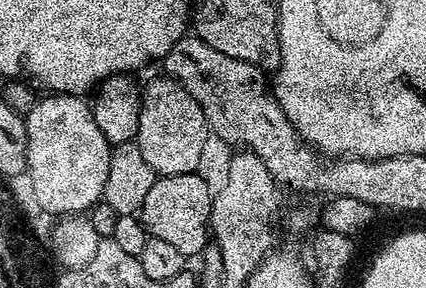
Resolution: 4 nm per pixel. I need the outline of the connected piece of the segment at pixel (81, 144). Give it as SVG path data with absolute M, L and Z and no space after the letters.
M52 93L36 100L33 111L25 114L27 123L27 172L26 180L31 180L31 193L35 196L35 201L47 213L66 214L86 214L103 196L105 191L105 179L109 175L109 159L111 158L112 145L107 142L105 135L101 135L101 130L97 128L97 119L93 119L93 111L90 104L82 96L74 93Z

